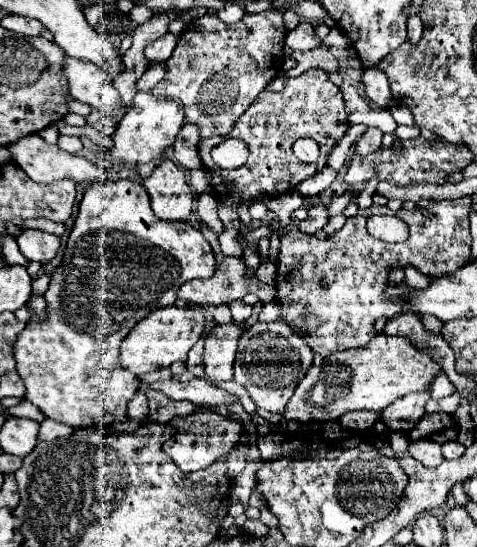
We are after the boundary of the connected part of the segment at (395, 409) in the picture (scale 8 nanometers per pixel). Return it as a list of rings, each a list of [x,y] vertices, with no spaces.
[[[426,390],[424,394],[408,394],[396,400],[382,412],[382,422],[390,430],[402,430],[402,432],[412,430],[416,422],[422,418],[424,404],[428,398],[430,398],[430,392]]]

